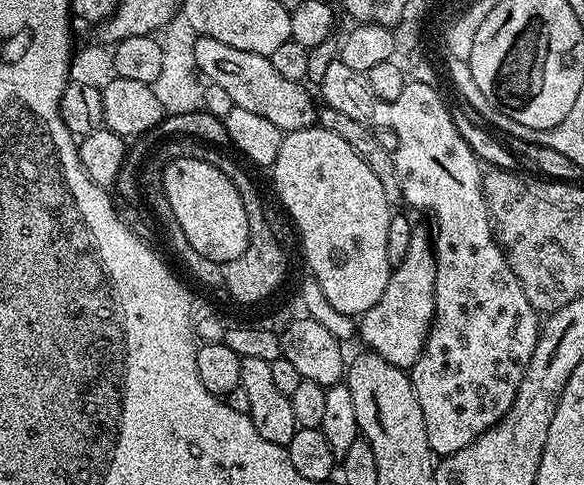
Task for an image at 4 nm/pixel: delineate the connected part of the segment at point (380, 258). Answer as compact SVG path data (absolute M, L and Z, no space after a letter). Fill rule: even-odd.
M321 124L288 131L281 139L279 156L273 161L271 173L278 200L285 205L286 212L293 217L301 233L308 273L319 280L319 288L323 288L327 300L337 311L354 316L365 314L383 295L391 273L387 260L387 224L391 217L391 204L383 192L383 184L379 184L379 176L363 164L355 148L343 140L340 132L324 130Z

